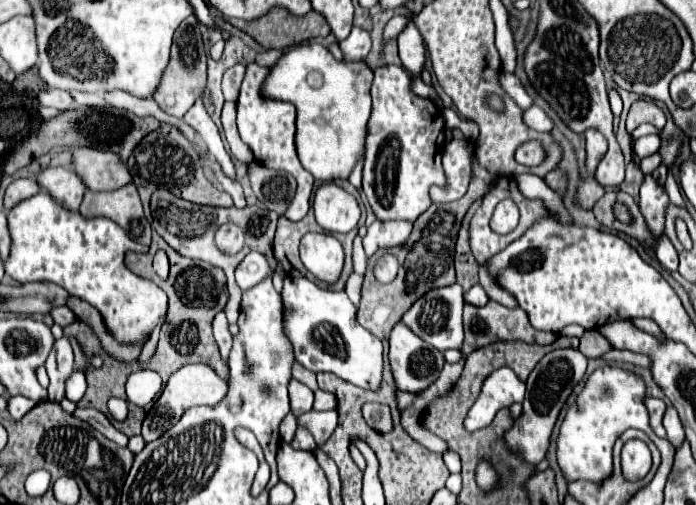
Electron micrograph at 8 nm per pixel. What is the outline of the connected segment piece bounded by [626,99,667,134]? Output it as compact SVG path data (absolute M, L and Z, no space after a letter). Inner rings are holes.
M639 99L639 101L635 101L635 103L631 105L631 109L629 109L626 119L626 130L631 134L637 125L647 123L647 121L651 121L657 129L661 129L661 127L665 125L667 117L665 117L665 113L663 113L653 101Z

